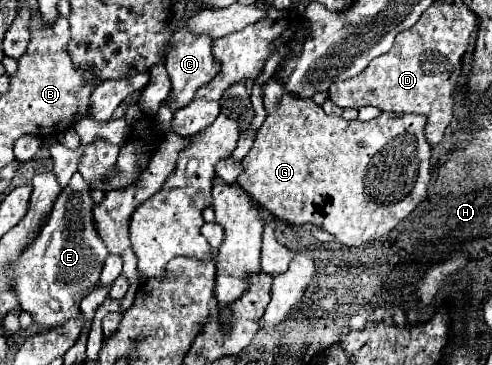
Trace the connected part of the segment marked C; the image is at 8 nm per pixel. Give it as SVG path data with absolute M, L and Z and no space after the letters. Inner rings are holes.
M187 19L179 25L177 33L173 35L173 47L167 55L167 61L165 61L165 67L167 67L167 73L169 73L169 79L171 79L171 93L175 97L175 101L171 101L171 109L179 109L183 105L187 105L195 91L209 83L217 73L219 73L219 61L215 61L213 57L213 51L211 51L211 43L213 43L213 37L207 37L207 35L195 35L191 33L191 29L187 29Z

